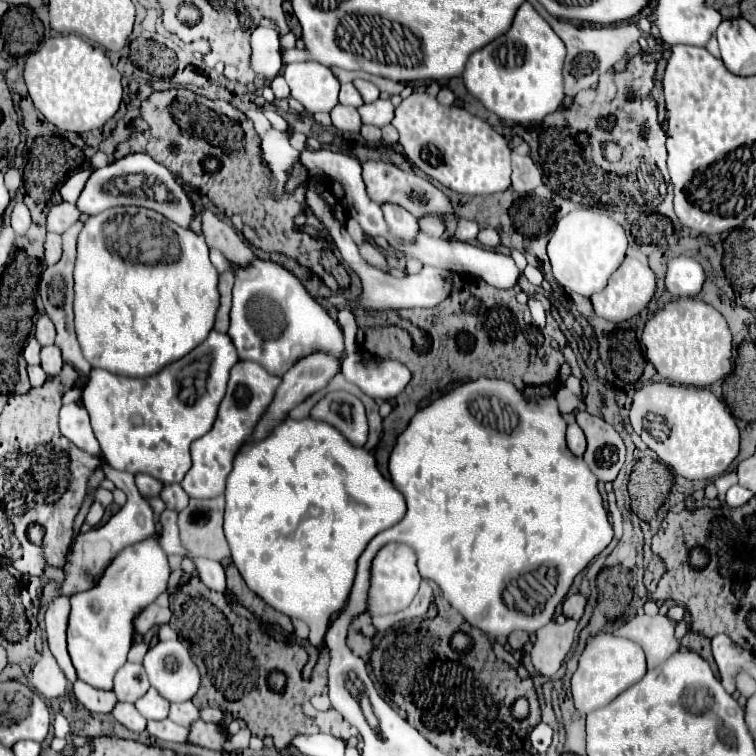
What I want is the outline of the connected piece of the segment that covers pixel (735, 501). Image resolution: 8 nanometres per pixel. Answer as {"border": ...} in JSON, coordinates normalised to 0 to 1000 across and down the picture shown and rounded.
{"border":[[[971,642],[971,644],[966,644],[963,652],[960,652],[960,665],[963,665],[966,671],[979,671],[979,668],[984,668],[992,657],[995,657],[995,649],[989,649],[989,647],[979,644],[979,642]]]}

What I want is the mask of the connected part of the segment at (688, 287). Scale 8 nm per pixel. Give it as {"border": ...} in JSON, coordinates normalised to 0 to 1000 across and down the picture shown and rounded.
{"border":[[[907,337],[889,340],[881,356],[881,382],[892,393],[921,393],[929,382],[934,364],[929,351]]]}

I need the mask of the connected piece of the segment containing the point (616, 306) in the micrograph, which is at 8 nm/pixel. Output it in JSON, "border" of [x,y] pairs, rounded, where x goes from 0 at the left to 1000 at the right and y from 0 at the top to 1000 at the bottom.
{"border":[[[825,343],[823,351],[807,364],[807,372],[802,377],[802,382],[796,382],[794,388],[786,388],[786,393],[780,393],[786,414],[796,422],[812,425],[812,427],[823,427],[831,425],[833,419],[844,417],[857,398],[862,396],[868,382],[868,366],[862,361],[862,356],[857,353],[857,348],[847,348],[844,343]]]}

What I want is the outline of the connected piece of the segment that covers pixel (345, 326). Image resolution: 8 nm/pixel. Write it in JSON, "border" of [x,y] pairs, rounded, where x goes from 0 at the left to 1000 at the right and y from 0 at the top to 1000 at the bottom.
{"border":[[[455,406],[455,409],[447,411],[447,427],[450,427],[452,438],[455,438],[458,451],[466,454],[468,446],[471,446],[471,422],[468,422],[468,414],[466,414],[463,406]]]}

